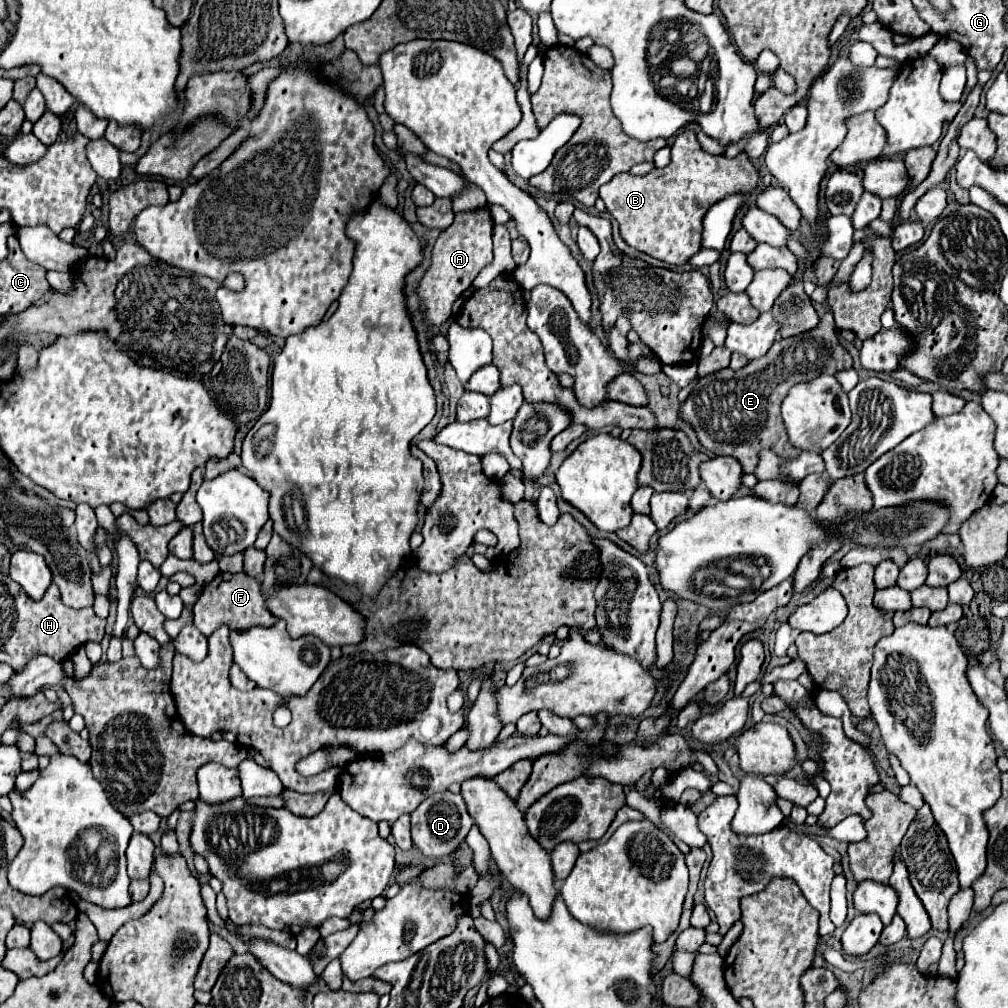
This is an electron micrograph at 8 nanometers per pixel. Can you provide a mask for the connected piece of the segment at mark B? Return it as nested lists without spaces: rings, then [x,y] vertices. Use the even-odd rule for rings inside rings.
[[[685,129],[677,135],[671,149],[671,163],[665,169],[641,177],[619,173],[601,187],[599,197],[617,219],[621,237],[627,245],[669,265],[683,265],[701,249],[701,221],[707,209],[731,193],[751,193],[757,181],[757,169],[747,155],[739,153],[733,159],[707,155],[699,147],[695,133]]]

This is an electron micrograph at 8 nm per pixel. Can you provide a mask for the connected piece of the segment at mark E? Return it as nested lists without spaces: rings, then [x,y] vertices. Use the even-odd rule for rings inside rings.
[[[827,311],[815,331],[775,341],[761,359],[749,361],[743,369],[721,369],[717,373],[699,377],[689,397],[681,403],[679,419],[693,427],[699,443],[705,449],[715,455],[729,455],[741,463],[743,473],[753,473],[757,453],[763,447],[787,457],[801,453],[801,449],[789,443],[783,419],[779,415],[779,403],[783,401],[783,395],[787,395],[795,383],[813,379],[821,373],[835,375],[837,371],[849,369],[851,365],[853,359],[839,343],[833,315]]]

